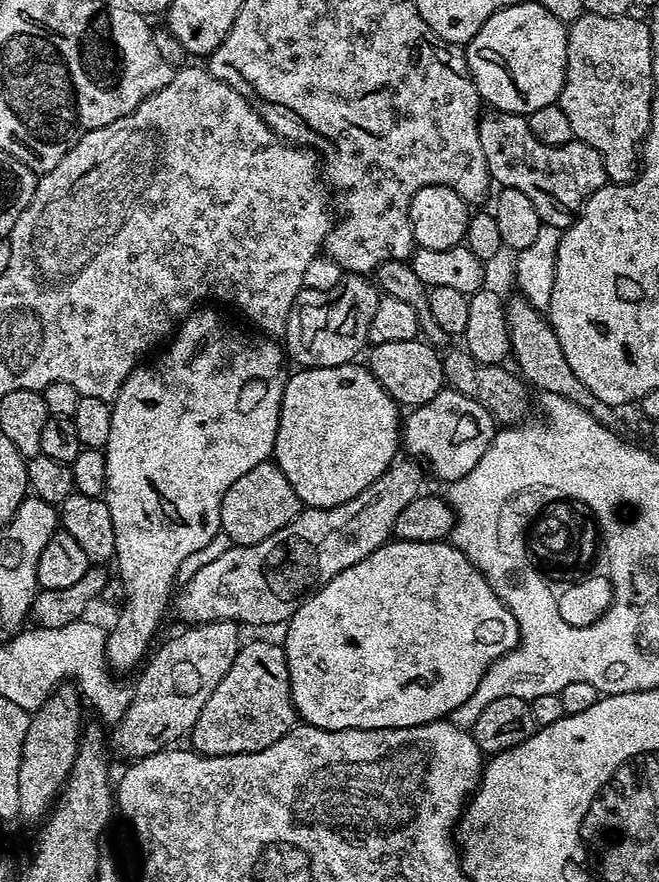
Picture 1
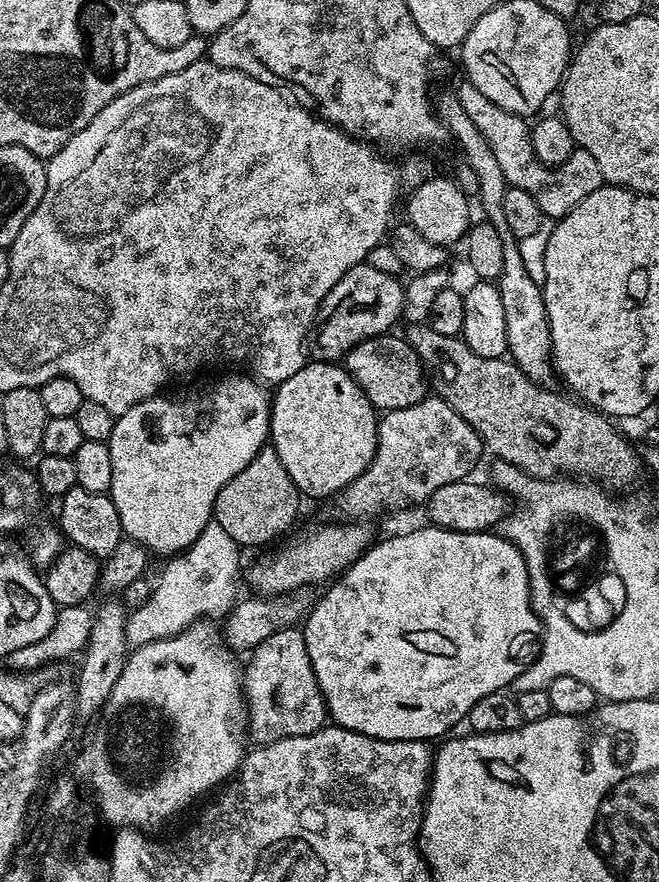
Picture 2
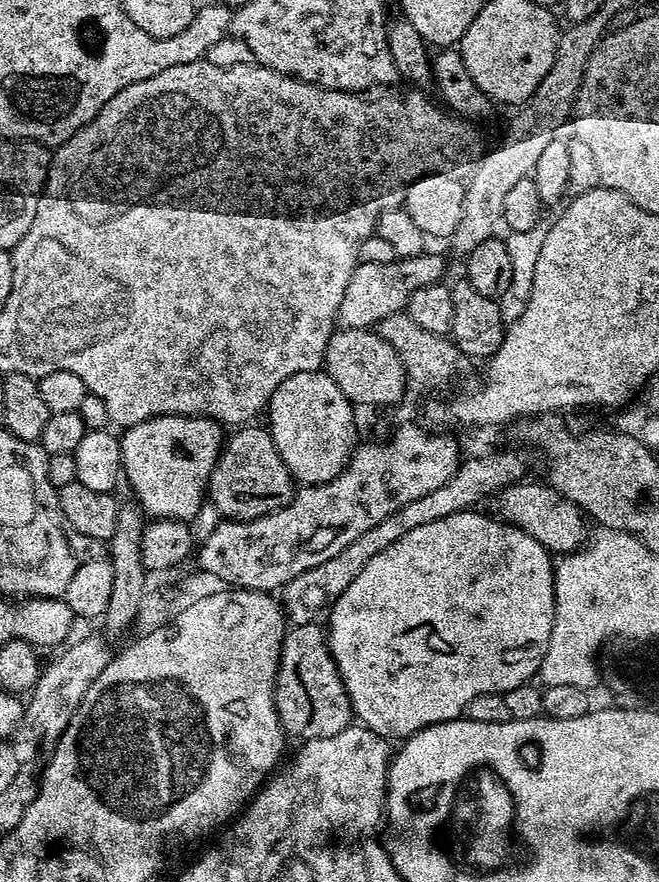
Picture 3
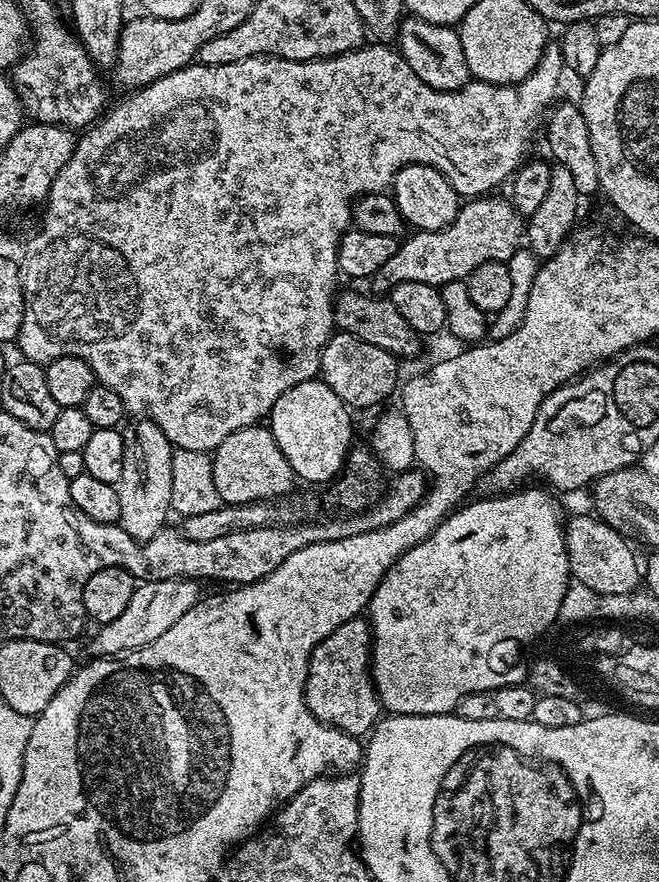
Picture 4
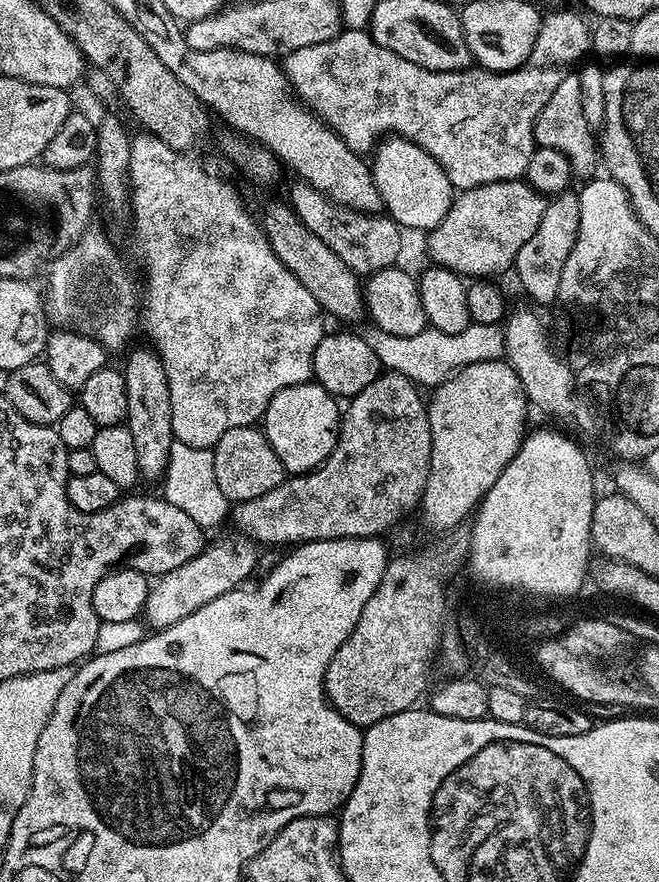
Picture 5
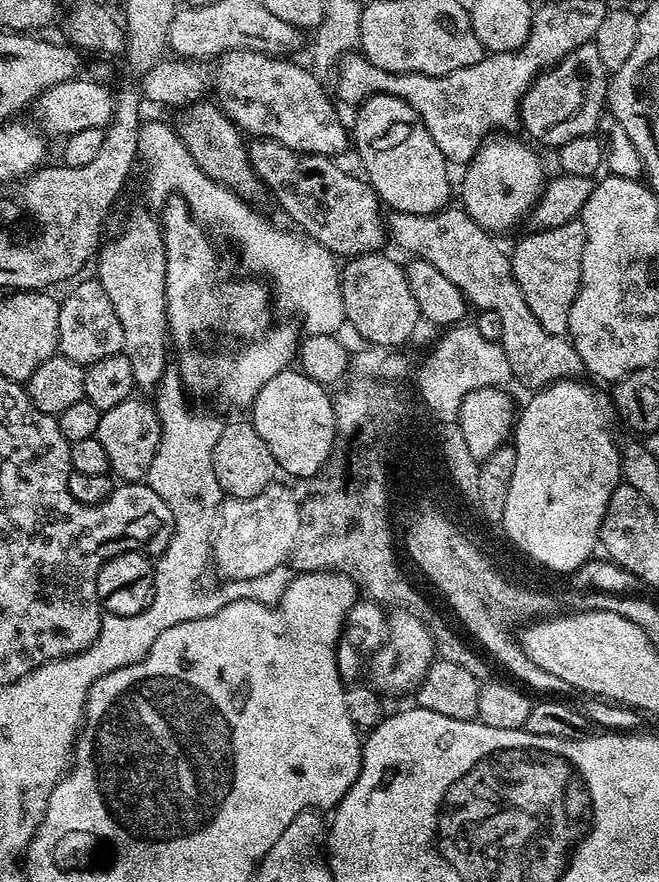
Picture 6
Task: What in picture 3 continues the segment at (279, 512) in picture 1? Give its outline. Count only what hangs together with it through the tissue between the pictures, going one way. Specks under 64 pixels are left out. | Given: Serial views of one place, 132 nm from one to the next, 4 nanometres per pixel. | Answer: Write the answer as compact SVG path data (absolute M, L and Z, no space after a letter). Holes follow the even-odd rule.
M240 426L233 436L227 437L219 459L208 479L207 499L213 504L225 520L253 520L262 518L291 502L294 495L294 481L286 462L282 462L282 454L278 454L278 446L274 446L274 438L267 427L252 428Z

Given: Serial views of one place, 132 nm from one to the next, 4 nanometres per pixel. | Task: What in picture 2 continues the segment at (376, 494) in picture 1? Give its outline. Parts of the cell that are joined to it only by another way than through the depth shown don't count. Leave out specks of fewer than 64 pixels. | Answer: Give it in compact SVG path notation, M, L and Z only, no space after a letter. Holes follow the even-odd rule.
M364 522L320 524L309 532L293 538L289 544L281 543L277 552L264 556L252 569L247 569L246 580L252 583L251 591L261 596L286 596L299 588L323 585L340 575L344 569L363 556L373 543L372 532Z

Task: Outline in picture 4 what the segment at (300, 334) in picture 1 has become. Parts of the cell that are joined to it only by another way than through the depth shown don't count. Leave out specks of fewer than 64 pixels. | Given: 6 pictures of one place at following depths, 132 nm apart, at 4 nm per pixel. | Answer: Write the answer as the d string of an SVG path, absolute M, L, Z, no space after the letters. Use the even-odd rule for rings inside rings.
M489 194L461 203L460 213L454 222L442 230L416 230L411 234L413 236L405 235L399 241L394 258L389 258L386 266L376 272L374 283L377 293L387 293L402 282L426 282L443 286L455 280L467 281L469 274L478 270L482 262L506 262L525 239L526 220L516 211L511 199L499 200L496 194Z

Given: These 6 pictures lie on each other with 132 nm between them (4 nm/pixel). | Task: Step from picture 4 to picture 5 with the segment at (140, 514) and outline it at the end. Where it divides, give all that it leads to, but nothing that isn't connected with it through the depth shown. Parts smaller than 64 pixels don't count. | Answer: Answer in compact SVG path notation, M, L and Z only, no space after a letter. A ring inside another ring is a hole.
M151 347L136 348L122 363L126 378L126 426L134 437L138 450L138 470L146 481L159 481L163 477L170 450L174 443L172 411L170 410L170 382L160 361L160 355Z

